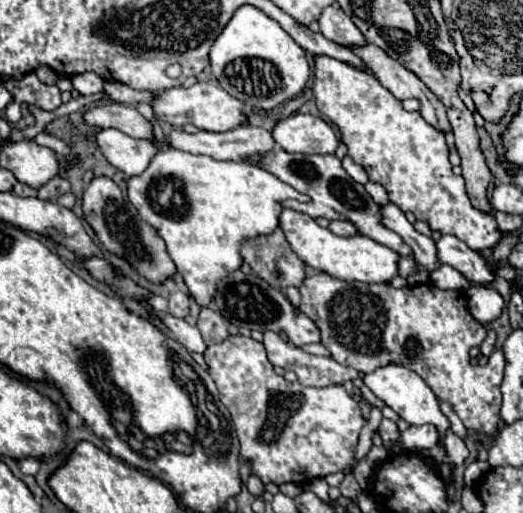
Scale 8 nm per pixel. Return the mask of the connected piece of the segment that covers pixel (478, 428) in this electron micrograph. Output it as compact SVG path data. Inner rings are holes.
M324 272L308 276L304 284L300 286L302 304L300 310L310 316L320 332L322 332L322 344L330 350L332 358L338 364L356 368L364 374L374 372L376 368L398 364L404 366L434 390L434 394L452 406L452 410L460 416L464 426L472 432L492 436L500 428L500 384L502 384L502 372L490 372L490 374L476 374L474 366L470 364L470 348L480 346L486 338L486 328L472 318L466 306L464 292L456 290L440 290L434 284L420 284L414 288L394 288L392 284L354 284L340 278L332 278Z

